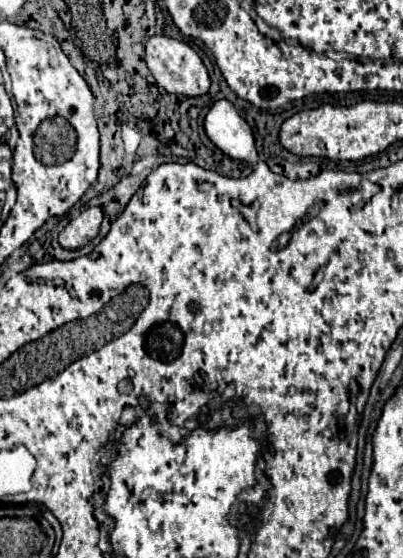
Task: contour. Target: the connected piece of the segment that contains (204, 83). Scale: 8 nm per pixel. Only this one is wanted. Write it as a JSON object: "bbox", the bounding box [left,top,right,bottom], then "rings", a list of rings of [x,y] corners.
{"bbox":[145,35,211,97],"rings":[[[153,35],[145,45],[145,61],[157,85],[163,87],[167,93],[199,97],[199,95],[205,95],[211,87],[211,79],[201,57],[183,41],[171,39],[167,35]]]}

